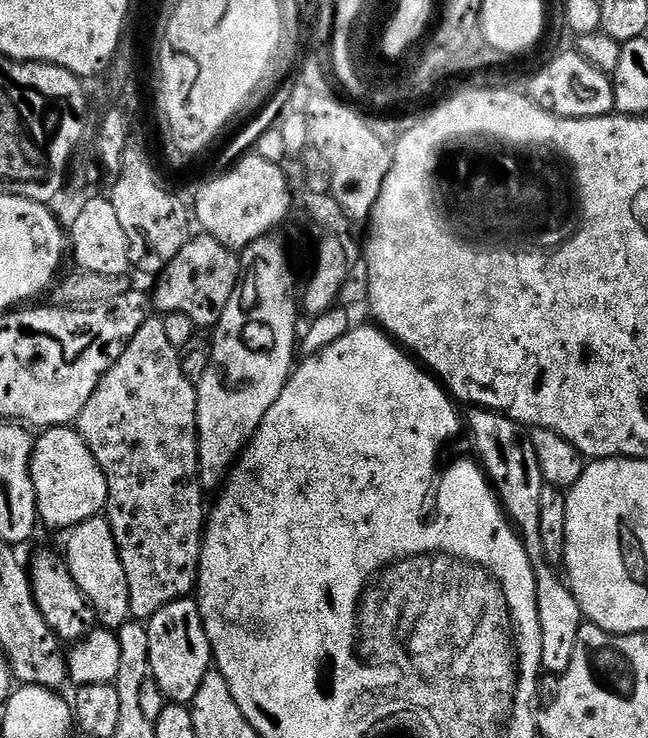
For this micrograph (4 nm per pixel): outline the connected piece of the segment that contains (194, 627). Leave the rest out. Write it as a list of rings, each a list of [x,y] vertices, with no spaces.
[[[195,599],[175,600],[147,621],[150,638],[150,676],[156,680],[164,698],[173,704],[191,705],[198,686],[213,667],[212,647]]]

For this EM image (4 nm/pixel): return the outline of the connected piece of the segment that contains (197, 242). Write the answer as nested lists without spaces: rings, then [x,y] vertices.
[[[196,234],[182,250],[178,250],[178,258],[159,273],[157,280],[160,280],[156,284],[156,296],[154,292],[154,308],[160,311],[157,313],[186,314],[201,329],[212,330],[240,282],[240,257],[212,236]]]

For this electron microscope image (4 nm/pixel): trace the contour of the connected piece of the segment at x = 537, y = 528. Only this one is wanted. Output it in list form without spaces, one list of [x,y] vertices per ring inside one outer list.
[[[477,407],[472,417],[467,417],[466,424],[472,427],[472,436],[476,439],[476,448],[480,451],[479,463],[489,481],[498,493],[498,499],[513,525],[518,529],[528,549],[529,556],[544,556],[542,542],[542,498],[546,491],[542,466],[534,450],[529,433],[515,420],[491,408]]]

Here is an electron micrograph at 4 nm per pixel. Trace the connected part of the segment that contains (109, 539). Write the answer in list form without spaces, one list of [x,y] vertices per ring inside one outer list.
[[[97,514],[77,524],[67,536],[66,563],[74,582],[78,582],[84,597],[95,609],[97,621],[103,627],[120,629],[123,624],[129,623],[132,615],[130,586],[126,582],[126,570],[122,570],[122,558],[114,542],[114,530],[110,530],[110,522],[103,515]]]

